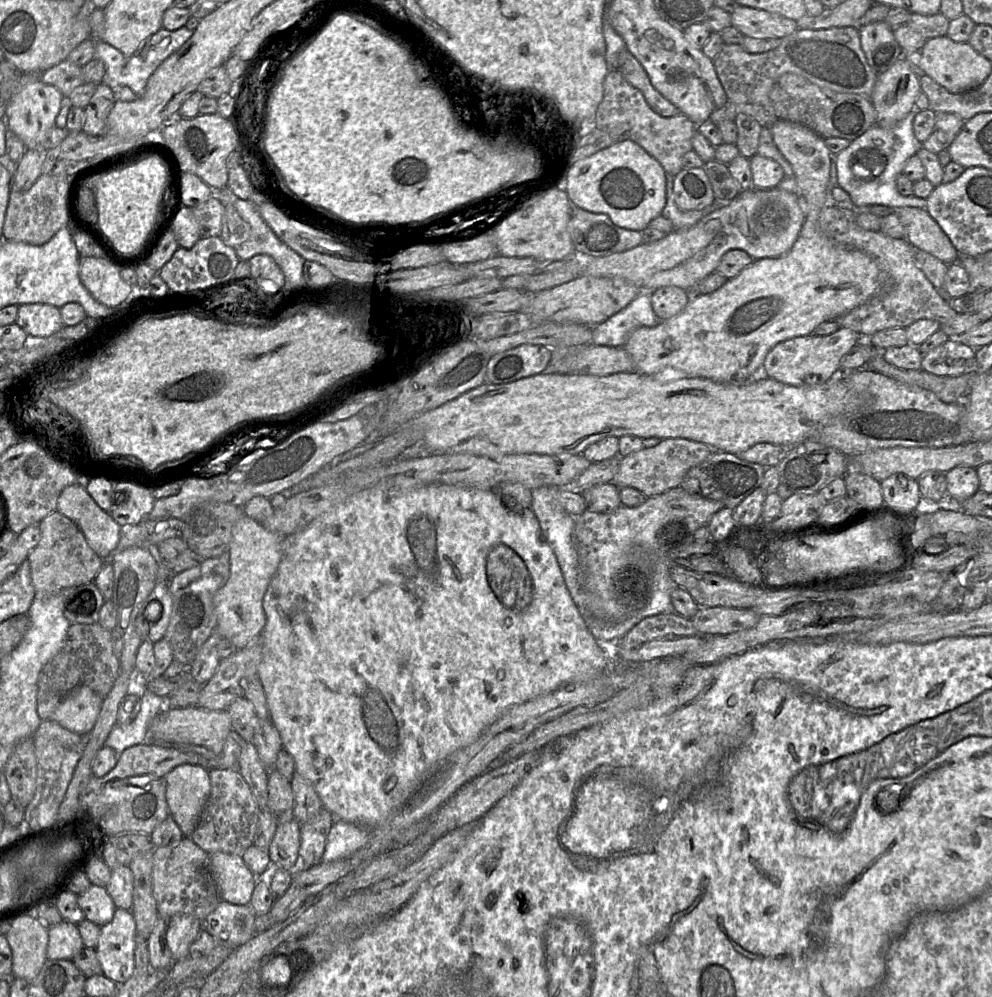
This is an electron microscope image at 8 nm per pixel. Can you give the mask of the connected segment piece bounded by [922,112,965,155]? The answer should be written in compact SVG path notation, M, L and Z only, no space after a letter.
M936 113L935 125L932 133L922 143L922 148L938 154L947 149L964 125L964 120L951 113Z

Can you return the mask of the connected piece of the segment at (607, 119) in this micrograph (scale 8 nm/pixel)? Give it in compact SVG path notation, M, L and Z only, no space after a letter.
M609 70L603 83L603 98L595 114L595 128L609 133L615 142L634 141L660 163L666 174L674 177L683 169L684 154L693 149L692 137L696 127L682 113L671 117L655 113L641 91L629 84L619 70Z

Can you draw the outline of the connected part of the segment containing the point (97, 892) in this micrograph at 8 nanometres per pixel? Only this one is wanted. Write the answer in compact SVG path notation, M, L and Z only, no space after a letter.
M93 884L78 896L78 905L85 918L100 927L112 921L117 909L107 889Z

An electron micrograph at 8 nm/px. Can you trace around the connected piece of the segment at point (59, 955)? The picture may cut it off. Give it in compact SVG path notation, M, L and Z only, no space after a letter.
M65 920L48 926L48 936L49 960L72 960L85 947L78 926Z

